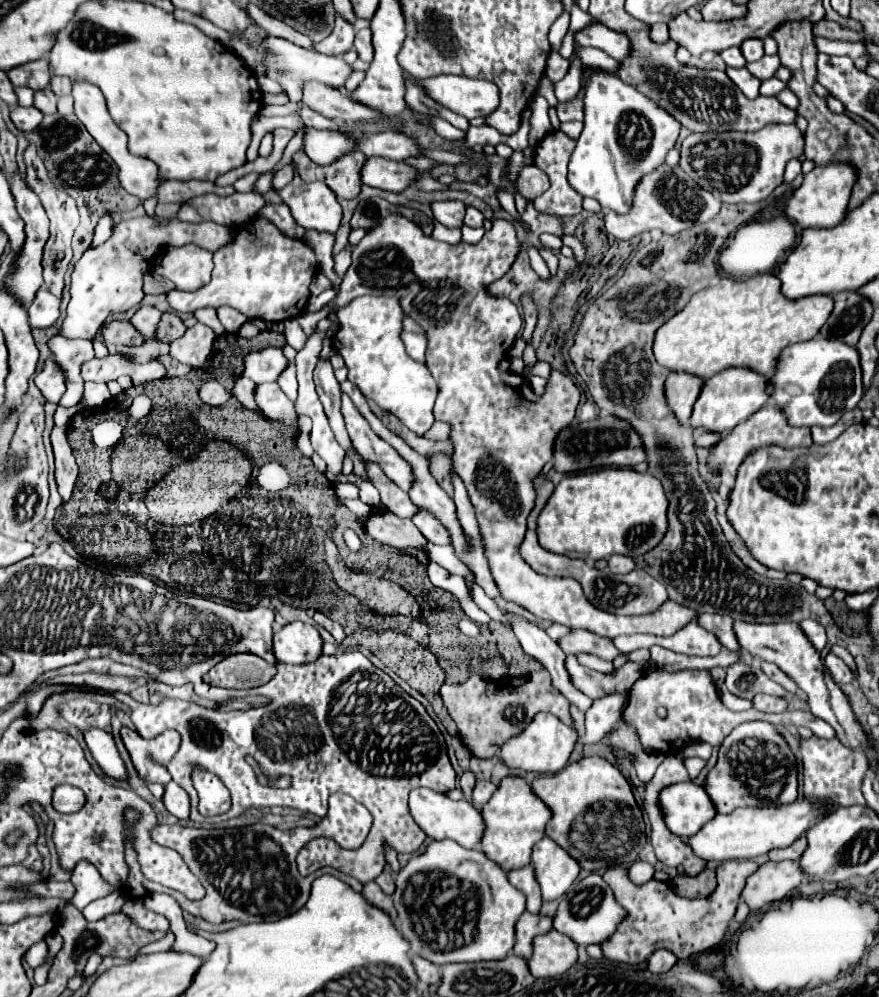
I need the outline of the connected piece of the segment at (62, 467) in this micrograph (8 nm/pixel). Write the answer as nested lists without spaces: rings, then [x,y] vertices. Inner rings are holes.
[[[64,419],[64,423],[60,421],[52,429],[52,447],[54,447],[54,459],[56,459],[56,483],[58,483],[58,491],[64,501],[70,499],[76,477],[78,477],[78,465],[74,461],[72,447],[66,439],[66,423],[68,421]]]

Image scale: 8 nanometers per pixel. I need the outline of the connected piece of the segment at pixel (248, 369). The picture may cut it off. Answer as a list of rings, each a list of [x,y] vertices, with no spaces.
[[[267,347],[259,351],[249,352],[244,357],[244,375],[252,379],[256,385],[276,381],[278,375],[288,367],[288,359],[278,347]]]

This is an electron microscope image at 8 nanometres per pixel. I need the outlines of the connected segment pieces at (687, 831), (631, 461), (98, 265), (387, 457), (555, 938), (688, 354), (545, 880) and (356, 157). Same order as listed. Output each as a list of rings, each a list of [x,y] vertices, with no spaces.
[[[692,781],[664,787],[658,795],[658,803],[662,807],[666,827],[678,837],[694,835],[708,819],[712,819],[712,815],[716,815],[704,787]]]
[[[602,413],[592,421],[570,425],[556,435],[554,441],[554,469],[560,473],[582,473],[600,467],[634,467],[646,461],[646,447],[640,433],[624,419]]]
[[[142,215],[134,219],[122,219],[112,227],[112,237],[102,245],[84,251],[82,259],[74,265],[72,273],[72,299],[68,303],[68,317],[60,329],[64,337],[92,339],[100,325],[104,325],[112,315],[126,313],[128,309],[140,305],[144,299],[144,275],[152,271],[158,253],[168,245],[194,243],[208,251],[216,251],[232,239],[232,229],[212,221],[204,223],[184,223],[178,217],[158,221],[156,217]]]
[[[342,395],[342,415],[346,419],[346,429],[352,439],[352,445],[356,451],[382,467],[382,471],[404,491],[412,485],[412,471],[410,465],[386,443],[382,441],[368,425],[368,421],[360,415],[360,411],[354,407],[354,403],[348,399],[348,395]]]
[[[550,929],[544,935],[534,937],[532,941],[532,957],[528,959],[528,969],[536,979],[556,977],[566,973],[578,959],[576,943],[568,939],[568,935]]]
[[[770,273],[742,281],[722,279],[716,287],[694,293],[686,307],[656,331],[652,351],[660,367],[700,379],[710,379],[728,367],[744,367],[768,377],[776,367],[776,355],[792,343],[812,339],[830,311],[830,295],[788,303],[780,295],[780,283]]]
[[[544,837],[532,849],[532,865],[536,881],[542,889],[542,901],[562,897],[580,873],[580,867],[562,847],[556,847],[552,839]]]
[[[298,151],[294,155],[294,167],[302,181],[322,181],[340,199],[356,199],[360,195],[360,189],[362,189],[360,173],[364,163],[366,163],[366,155],[360,155],[360,153],[344,155],[328,167],[320,167],[312,163],[304,155],[304,151]]]

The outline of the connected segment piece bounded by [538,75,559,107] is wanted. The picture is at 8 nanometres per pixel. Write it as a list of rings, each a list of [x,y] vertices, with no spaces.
[[[542,75],[538,83],[538,95],[542,95],[550,106],[556,107],[559,103],[554,95],[554,81],[548,75]]]

